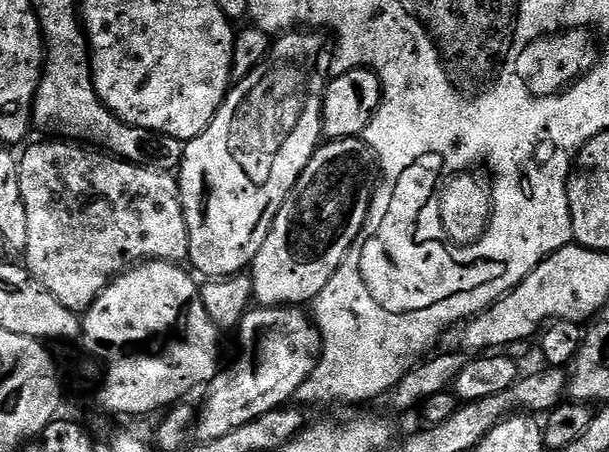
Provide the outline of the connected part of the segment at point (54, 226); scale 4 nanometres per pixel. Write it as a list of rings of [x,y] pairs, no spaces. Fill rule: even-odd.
[[[43,140],[35,142],[19,158],[19,171],[21,172],[21,200],[25,200],[25,213],[29,224],[29,244],[25,251],[25,268],[35,277],[65,308],[76,312],[85,312],[97,300],[100,292],[119,277],[125,270],[140,262],[158,260],[160,262],[173,262],[183,264],[188,261],[189,236],[183,215],[183,205],[179,199],[179,180],[174,173],[166,170],[155,170],[152,166],[138,166],[127,162],[124,158],[106,153],[98,148],[88,148],[86,145],[70,140]]]

